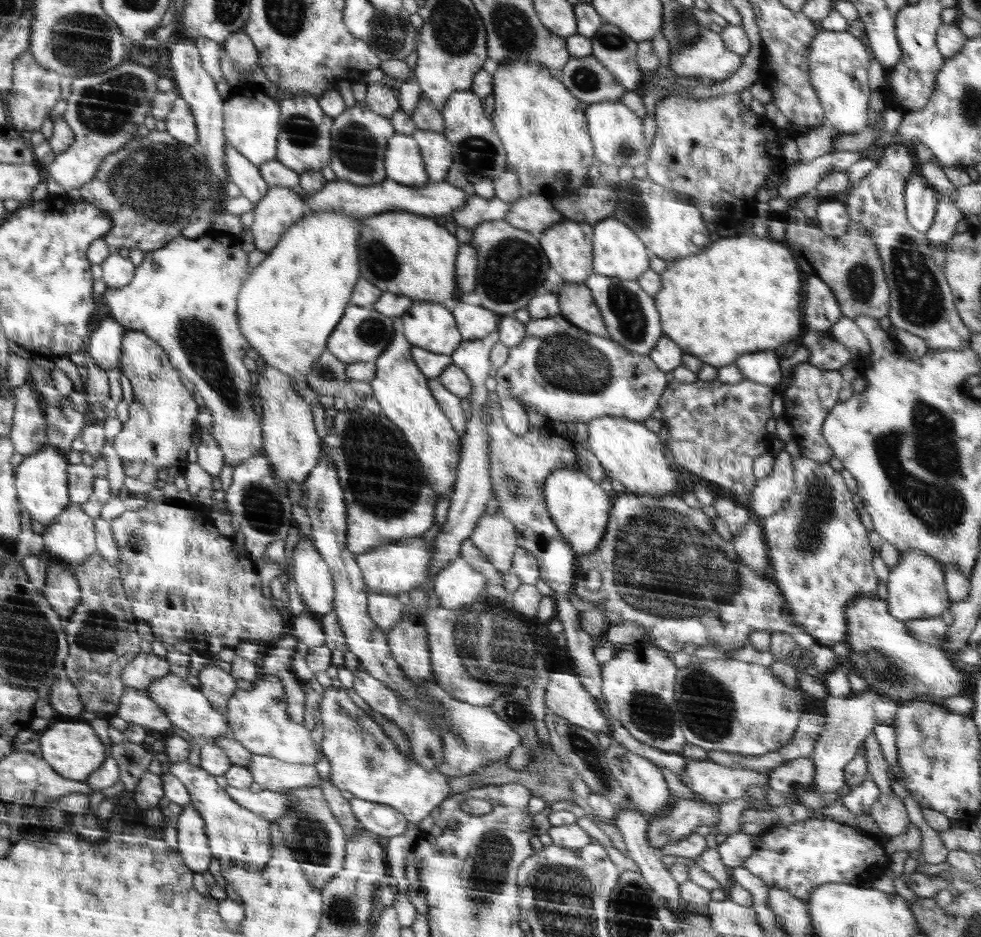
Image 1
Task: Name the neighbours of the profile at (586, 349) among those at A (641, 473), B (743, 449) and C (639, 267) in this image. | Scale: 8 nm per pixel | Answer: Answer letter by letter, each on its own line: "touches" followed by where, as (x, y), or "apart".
A: touches (611, 415)
B: touches (662, 393)
C: apart

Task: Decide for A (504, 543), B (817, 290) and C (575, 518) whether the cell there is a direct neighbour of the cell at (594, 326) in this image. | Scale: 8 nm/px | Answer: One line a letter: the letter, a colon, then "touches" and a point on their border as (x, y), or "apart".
A: apart
B: apart
C: apart

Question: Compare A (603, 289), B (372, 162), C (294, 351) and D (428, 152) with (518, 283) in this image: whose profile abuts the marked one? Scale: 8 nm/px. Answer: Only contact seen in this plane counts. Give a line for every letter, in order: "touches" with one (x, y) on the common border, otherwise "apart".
A: apart
B: apart
C: apart
D: apart

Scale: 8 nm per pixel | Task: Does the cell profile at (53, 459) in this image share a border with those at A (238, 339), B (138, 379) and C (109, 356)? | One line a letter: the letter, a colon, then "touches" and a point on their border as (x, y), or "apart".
A: apart
B: apart
C: apart

